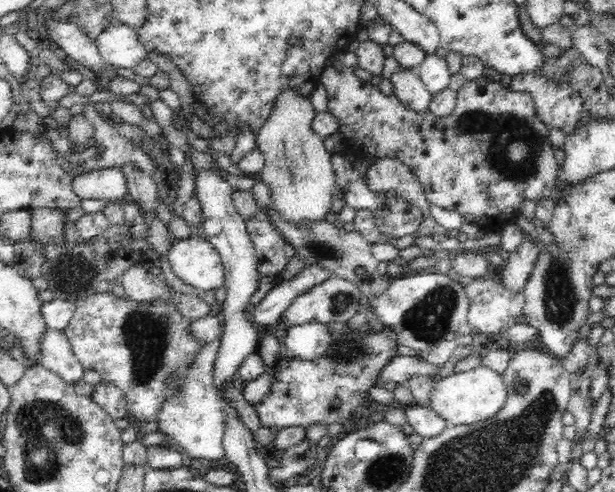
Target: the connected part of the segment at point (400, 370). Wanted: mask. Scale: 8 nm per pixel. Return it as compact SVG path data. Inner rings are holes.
M400 355L392 359L391 363L381 371L384 382L405 383L412 375L425 375L434 380L441 372L441 366L431 365L426 359Z

